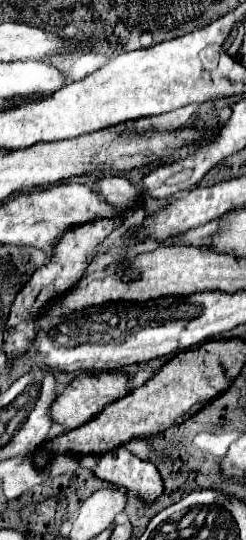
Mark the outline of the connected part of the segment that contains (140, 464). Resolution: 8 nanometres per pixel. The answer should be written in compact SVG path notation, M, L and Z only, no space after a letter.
M118 447L114 453L98 455L92 471L96 477L112 485L136 491L144 501L154 501L164 491L162 477L154 463L138 459L126 447Z

